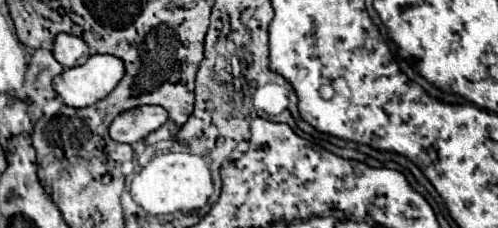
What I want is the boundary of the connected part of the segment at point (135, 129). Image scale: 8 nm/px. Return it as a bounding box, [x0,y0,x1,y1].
[110,106,168,144]

